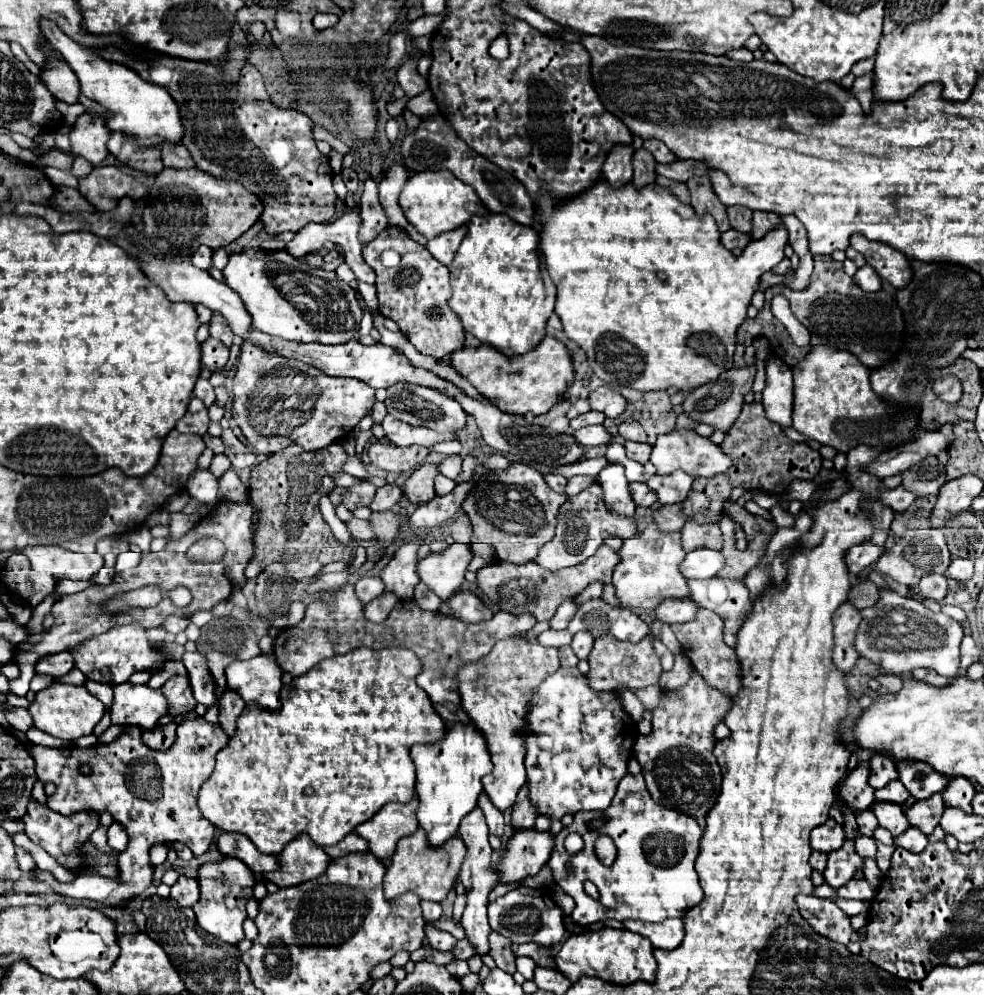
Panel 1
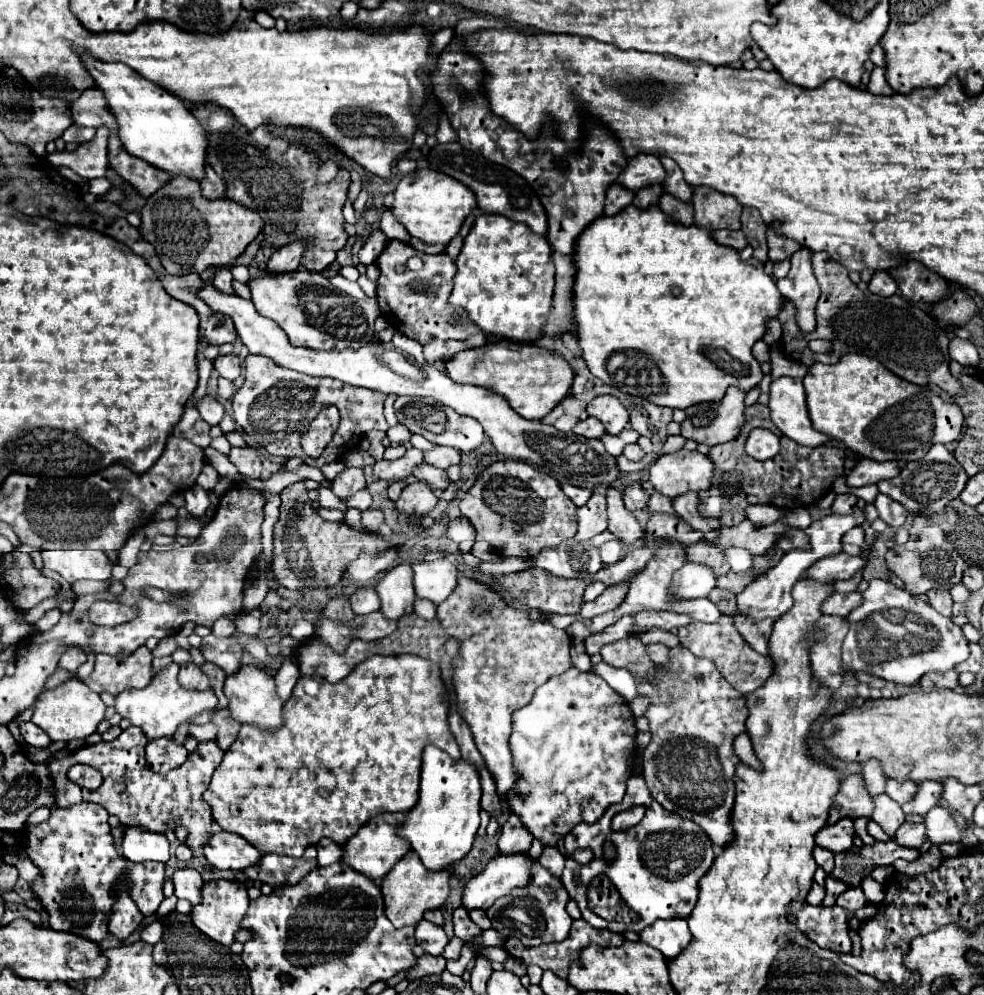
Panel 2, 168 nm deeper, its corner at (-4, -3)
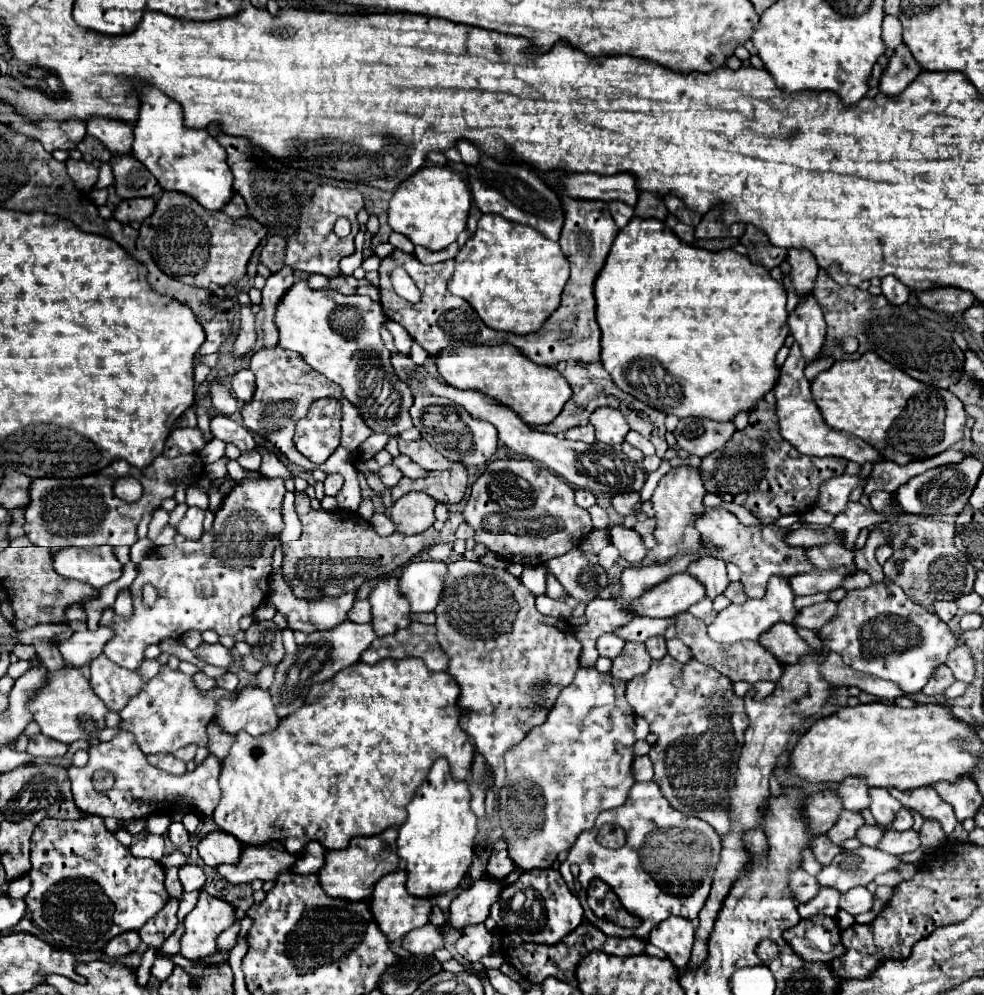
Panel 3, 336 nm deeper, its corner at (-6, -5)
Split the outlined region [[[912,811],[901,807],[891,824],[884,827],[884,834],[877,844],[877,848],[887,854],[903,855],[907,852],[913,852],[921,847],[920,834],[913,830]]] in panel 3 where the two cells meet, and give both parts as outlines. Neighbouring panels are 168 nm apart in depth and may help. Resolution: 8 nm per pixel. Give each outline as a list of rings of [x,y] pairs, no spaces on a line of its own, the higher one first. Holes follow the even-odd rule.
[[[901,807],[899,809],[899,812],[896,814],[896,818],[894,818],[893,822],[891,824],[888,824],[888,826],[884,827],[884,830],[908,830],[912,829],[911,826],[913,826],[913,818],[912,818],[912,811],[910,809],[907,809],[905,807]]]
[[[908,829],[908,830],[884,830],[884,834],[877,844],[877,848],[887,854],[903,855],[907,852],[913,852],[921,847],[920,834],[919,832]]]

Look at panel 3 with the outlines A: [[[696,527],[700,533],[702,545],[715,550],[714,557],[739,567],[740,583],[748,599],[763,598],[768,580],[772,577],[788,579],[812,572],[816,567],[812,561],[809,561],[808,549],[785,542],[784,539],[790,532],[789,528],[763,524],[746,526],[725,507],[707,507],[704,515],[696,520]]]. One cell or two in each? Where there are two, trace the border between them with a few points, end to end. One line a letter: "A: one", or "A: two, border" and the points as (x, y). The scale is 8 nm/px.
A: one

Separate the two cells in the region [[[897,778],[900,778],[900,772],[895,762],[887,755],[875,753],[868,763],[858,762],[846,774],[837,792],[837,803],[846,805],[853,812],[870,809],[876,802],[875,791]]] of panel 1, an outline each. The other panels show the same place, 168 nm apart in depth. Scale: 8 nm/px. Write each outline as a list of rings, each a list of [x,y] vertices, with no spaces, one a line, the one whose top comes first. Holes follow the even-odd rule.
[[[875,753],[868,763],[870,766],[868,782],[875,790],[887,786],[887,783],[890,783],[893,779],[900,778],[898,767],[887,755]]]
[[[858,762],[840,783],[841,786],[837,792],[838,805],[846,805],[853,812],[870,809],[871,804],[876,802],[876,790],[869,784],[869,778],[869,763]]]

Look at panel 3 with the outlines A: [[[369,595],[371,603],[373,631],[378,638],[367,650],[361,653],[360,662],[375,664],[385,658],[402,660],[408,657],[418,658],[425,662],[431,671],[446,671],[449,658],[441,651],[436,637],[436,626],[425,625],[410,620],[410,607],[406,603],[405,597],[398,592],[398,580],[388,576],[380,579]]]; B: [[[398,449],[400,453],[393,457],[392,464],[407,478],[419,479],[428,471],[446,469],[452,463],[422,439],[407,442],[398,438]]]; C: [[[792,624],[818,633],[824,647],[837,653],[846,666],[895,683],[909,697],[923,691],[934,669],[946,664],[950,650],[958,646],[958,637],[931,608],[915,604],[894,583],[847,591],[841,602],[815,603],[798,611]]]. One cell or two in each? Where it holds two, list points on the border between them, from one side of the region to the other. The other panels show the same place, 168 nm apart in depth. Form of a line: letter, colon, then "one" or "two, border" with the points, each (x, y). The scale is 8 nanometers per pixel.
A: two, border (411, 621), (403, 628), (391, 634), (378, 637)
B: two, border (400, 453), (407, 455), (427, 471)
C: two, border (838, 602), (831, 618), (818, 632)

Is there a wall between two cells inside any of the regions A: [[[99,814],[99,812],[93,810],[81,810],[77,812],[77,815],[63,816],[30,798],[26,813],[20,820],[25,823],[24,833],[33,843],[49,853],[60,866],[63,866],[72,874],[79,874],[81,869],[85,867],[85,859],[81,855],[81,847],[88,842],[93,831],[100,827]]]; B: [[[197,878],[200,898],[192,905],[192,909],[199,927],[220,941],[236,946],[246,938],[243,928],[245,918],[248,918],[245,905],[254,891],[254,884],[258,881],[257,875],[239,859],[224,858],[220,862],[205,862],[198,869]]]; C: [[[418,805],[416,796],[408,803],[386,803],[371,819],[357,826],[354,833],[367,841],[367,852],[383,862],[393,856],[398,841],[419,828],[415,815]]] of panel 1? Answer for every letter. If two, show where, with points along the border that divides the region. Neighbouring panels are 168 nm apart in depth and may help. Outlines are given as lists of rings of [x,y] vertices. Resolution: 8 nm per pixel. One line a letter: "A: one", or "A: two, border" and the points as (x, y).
A: one
B: one
C: one

